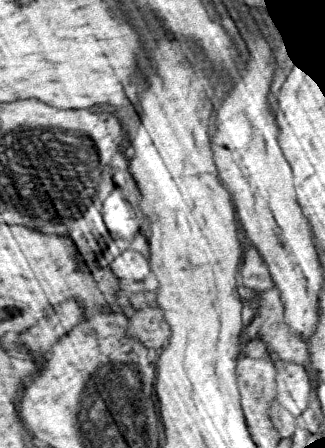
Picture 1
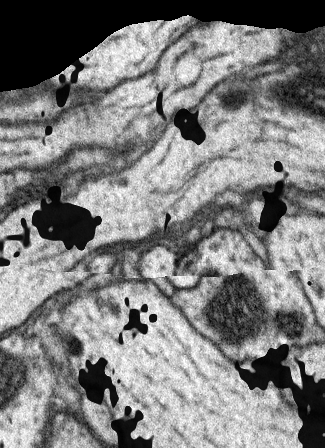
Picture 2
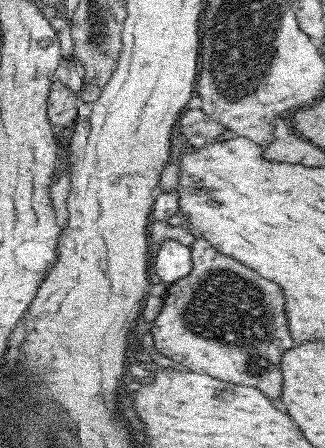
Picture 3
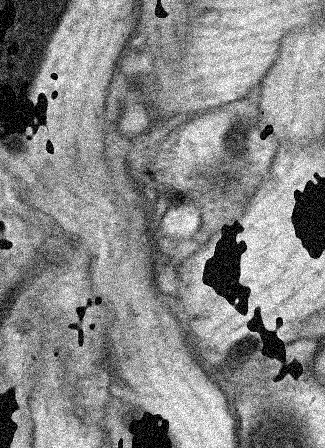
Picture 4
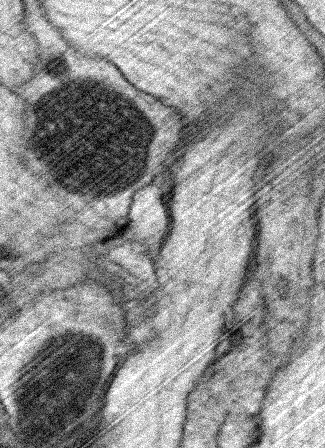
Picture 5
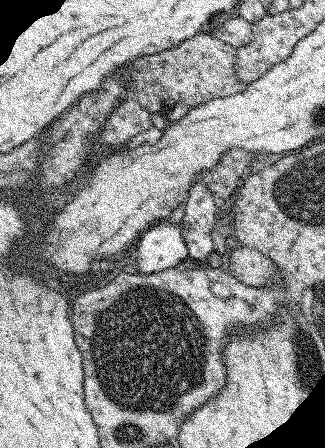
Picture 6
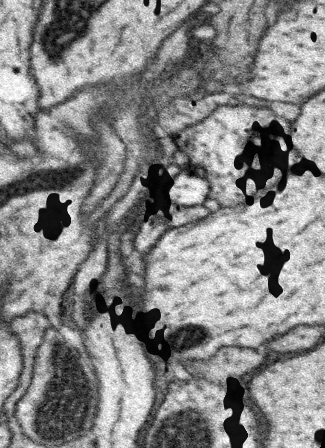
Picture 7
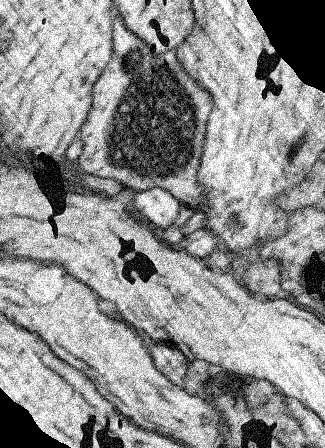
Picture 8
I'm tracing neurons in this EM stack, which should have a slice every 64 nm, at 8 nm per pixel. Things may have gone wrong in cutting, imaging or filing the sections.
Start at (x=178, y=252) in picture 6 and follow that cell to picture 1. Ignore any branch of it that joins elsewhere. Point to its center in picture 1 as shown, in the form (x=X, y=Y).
(x=120, y=217)

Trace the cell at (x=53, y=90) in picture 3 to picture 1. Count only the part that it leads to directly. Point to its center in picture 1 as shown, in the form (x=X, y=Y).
(x=253, y=272)

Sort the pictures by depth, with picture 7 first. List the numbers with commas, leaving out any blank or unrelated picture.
7, 4, 2, 3, 8, 1, 5, 6

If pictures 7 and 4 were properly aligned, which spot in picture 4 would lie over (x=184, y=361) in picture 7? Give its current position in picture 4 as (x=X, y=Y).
(x=245, y=376)

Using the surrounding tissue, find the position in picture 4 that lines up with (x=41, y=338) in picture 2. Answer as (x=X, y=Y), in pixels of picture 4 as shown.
(x=240, y=375)

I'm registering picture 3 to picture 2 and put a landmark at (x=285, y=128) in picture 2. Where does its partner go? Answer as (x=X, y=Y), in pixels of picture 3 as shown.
(x=66, y=394)

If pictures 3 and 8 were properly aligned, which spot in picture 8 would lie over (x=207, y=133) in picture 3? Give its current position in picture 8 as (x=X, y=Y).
(x=270, y=262)

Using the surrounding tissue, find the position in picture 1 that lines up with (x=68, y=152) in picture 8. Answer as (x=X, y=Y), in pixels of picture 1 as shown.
(x=102, y=103)

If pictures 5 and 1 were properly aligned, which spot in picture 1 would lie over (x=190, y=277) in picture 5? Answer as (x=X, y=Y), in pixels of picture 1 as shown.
(x=188, y=262)

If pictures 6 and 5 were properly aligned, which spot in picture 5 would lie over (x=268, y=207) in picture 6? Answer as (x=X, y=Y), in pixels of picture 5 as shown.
(x=91, y=323)

